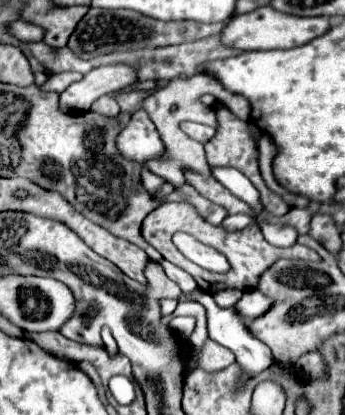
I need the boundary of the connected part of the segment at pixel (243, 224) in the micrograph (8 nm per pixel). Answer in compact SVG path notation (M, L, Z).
M235 214L235 216L227 216L223 222L221 222L221 226L225 228L225 230L229 231L238 231L246 228L253 222L249 216L245 216L245 214Z

